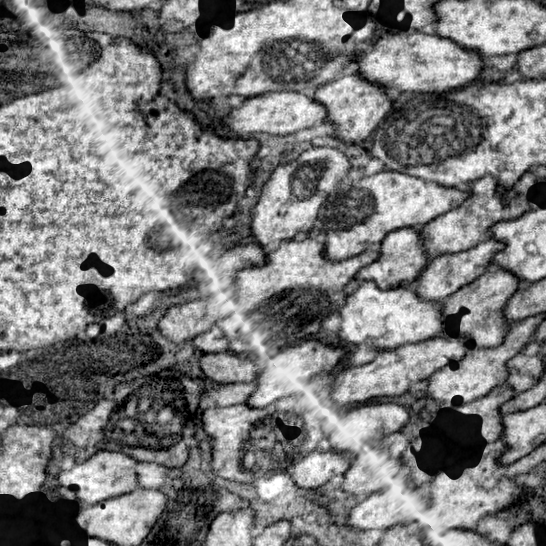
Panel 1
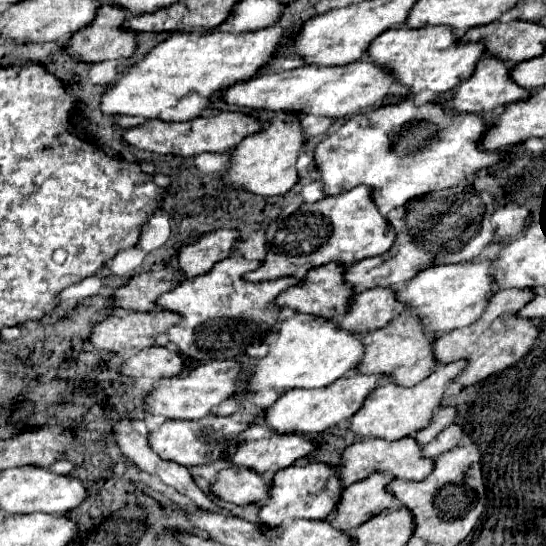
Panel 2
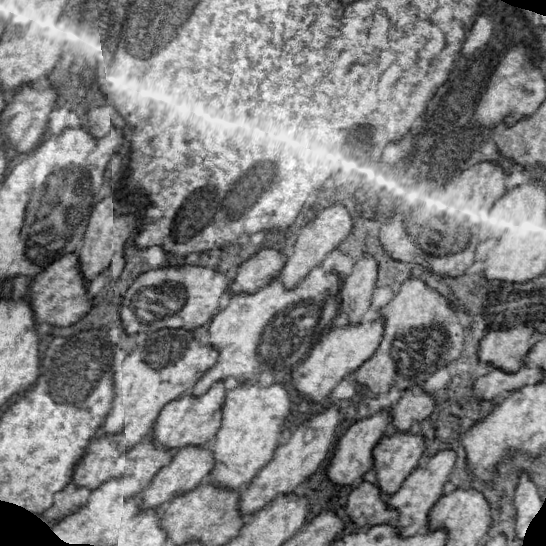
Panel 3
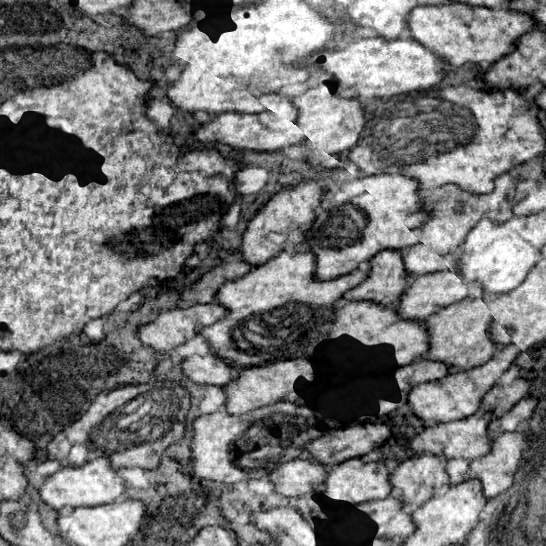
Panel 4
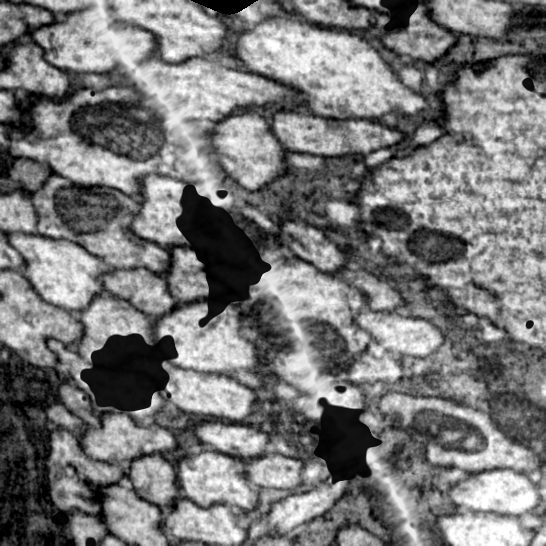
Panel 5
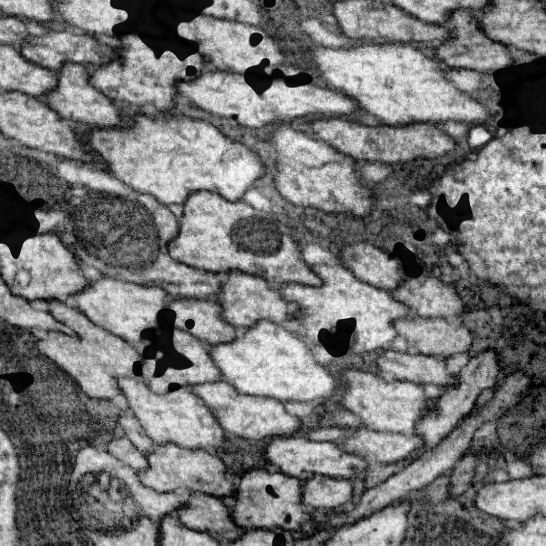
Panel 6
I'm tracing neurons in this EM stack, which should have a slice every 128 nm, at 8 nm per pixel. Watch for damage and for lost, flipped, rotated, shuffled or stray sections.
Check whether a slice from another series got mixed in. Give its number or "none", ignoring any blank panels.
none

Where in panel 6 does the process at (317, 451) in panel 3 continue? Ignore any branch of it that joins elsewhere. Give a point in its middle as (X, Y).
(246, 416)

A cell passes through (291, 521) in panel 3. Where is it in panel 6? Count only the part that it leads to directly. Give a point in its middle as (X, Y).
(179, 418)

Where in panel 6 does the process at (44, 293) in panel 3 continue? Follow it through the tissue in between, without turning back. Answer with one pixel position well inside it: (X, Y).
(307, 173)

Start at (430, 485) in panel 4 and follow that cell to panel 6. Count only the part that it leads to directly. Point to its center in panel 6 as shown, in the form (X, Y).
(204, 513)

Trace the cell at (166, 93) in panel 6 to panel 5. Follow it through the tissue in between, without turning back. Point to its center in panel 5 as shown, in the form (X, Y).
(92, 41)

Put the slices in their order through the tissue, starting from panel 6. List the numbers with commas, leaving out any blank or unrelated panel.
6, 2, 5, 4, 1, 3

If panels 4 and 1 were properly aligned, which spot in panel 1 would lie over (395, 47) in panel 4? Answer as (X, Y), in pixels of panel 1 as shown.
(399, 49)

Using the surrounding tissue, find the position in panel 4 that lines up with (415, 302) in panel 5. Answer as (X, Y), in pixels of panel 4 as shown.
(141, 301)

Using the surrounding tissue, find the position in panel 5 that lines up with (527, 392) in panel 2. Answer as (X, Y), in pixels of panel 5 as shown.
(14, 385)

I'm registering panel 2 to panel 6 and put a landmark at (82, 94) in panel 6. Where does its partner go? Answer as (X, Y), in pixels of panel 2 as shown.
(463, 94)

